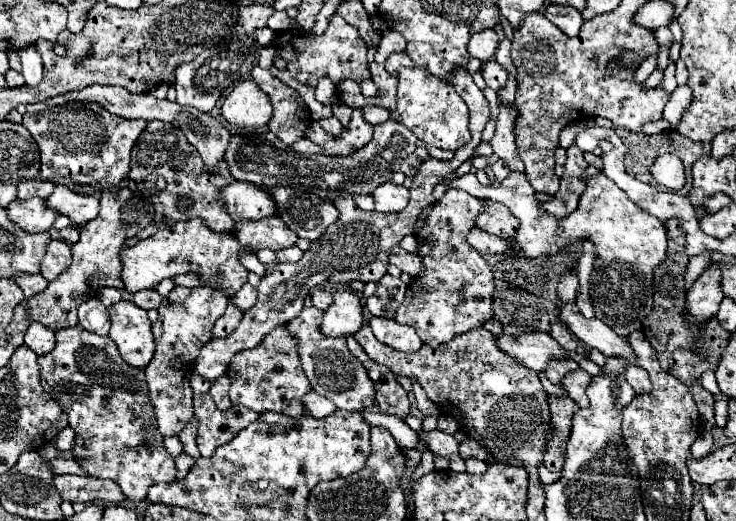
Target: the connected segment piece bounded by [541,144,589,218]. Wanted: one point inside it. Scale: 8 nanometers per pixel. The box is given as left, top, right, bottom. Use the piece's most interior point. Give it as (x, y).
(565, 201)

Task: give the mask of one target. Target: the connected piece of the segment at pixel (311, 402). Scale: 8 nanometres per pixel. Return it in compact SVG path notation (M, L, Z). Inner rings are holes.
M313 390L303 396L303 404L305 404L305 412L315 416L315 418L323 418L323 416L327 416L327 414L331 414L335 410L335 404L331 400L321 398Z

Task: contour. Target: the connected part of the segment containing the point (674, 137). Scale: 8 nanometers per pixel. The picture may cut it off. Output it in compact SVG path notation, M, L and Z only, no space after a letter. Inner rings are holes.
M615 128L615 132L621 136L621 140L625 142L627 146L627 172L633 176L633 178L639 178L641 182L647 182L651 186L657 186L657 182L653 180L651 176L651 164L655 162L657 156L665 154L665 152L671 152L671 154L677 154L683 164L685 164L685 174L687 174L687 184L685 184L685 190L681 190L681 194L689 194L689 188L691 188L691 166L693 162L697 162L699 158L707 156L709 150L711 150L711 144L699 144L699 142L691 142L687 138L683 138L681 134L677 134L675 130L669 130L669 132L661 132L661 134L655 134L655 136L645 136L643 132L629 132L629 130L623 130L623 128Z

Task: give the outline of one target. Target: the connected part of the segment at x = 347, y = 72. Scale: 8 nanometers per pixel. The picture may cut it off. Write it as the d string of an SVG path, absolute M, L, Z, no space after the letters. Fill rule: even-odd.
M335 14L321 36L303 30L285 30L275 34L275 38L261 48L259 66L269 70L275 58L283 58L287 62L287 70L291 72L291 76L305 86L317 86L317 80L321 76L329 76L335 84L339 84L345 78L363 82L371 78L369 64L367 64L367 50L369 48L359 36L357 28L347 24L339 14Z

